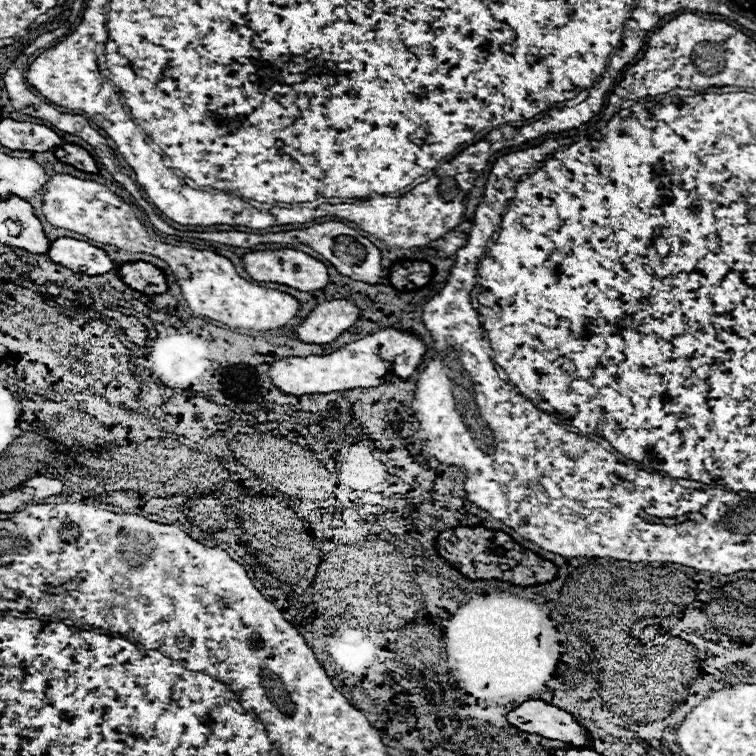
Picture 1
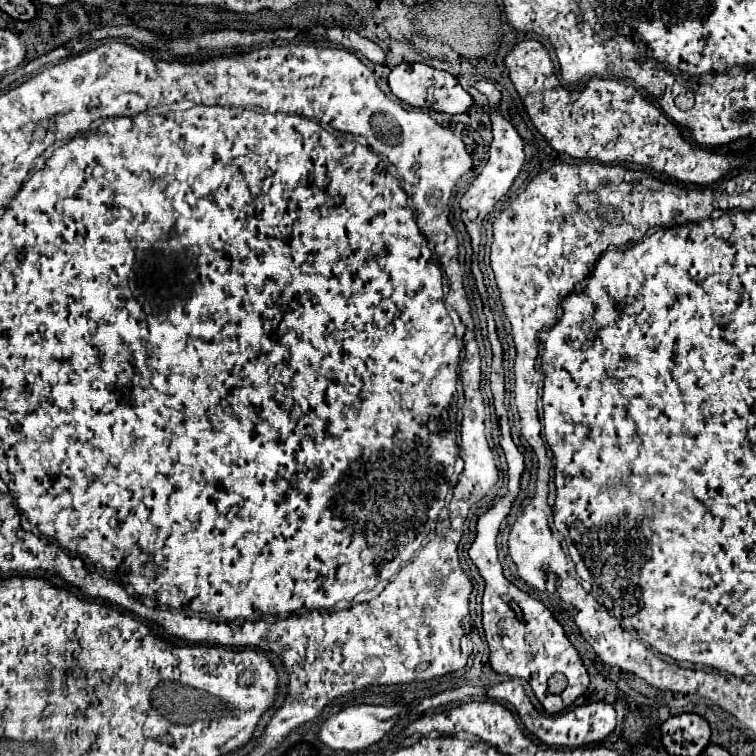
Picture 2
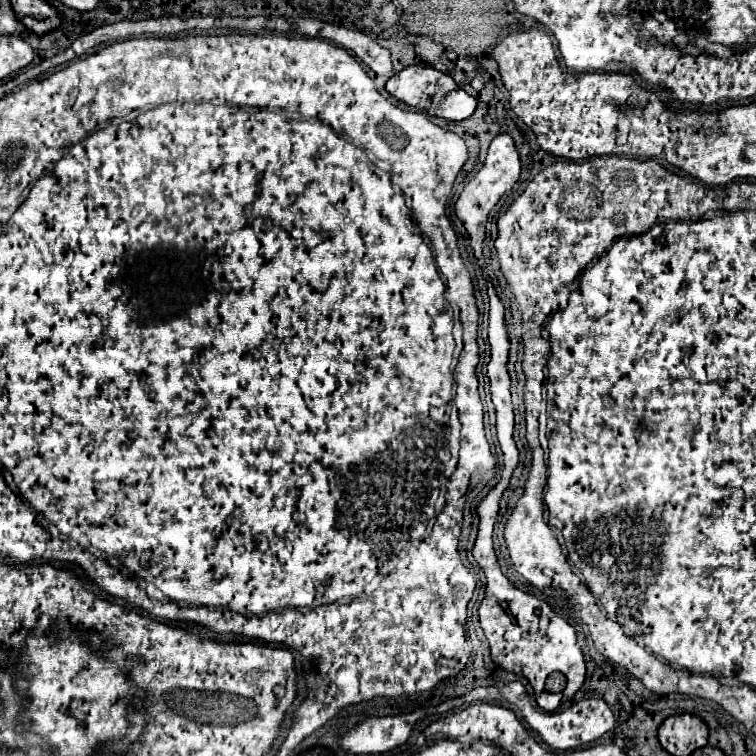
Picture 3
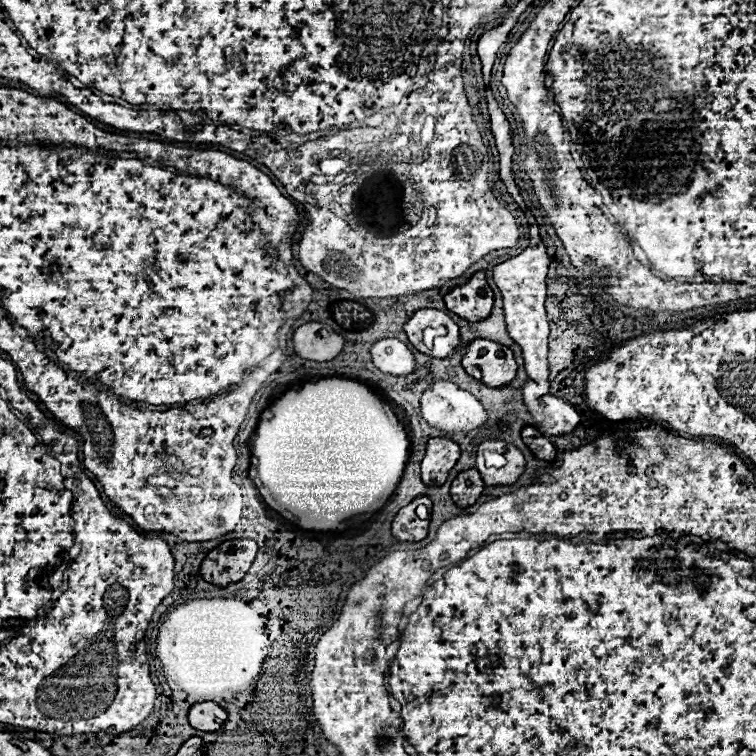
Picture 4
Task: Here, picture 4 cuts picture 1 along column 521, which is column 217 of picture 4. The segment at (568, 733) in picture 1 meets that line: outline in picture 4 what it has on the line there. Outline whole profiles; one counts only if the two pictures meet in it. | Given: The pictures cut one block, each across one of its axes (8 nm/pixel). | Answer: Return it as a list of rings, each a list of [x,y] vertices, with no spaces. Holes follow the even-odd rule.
[[[200,702],[194,704],[188,712],[188,722],[192,728],[202,730],[202,732],[216,732],[222,728],[226,720],[224,708],[220,708],[214,702]]]

